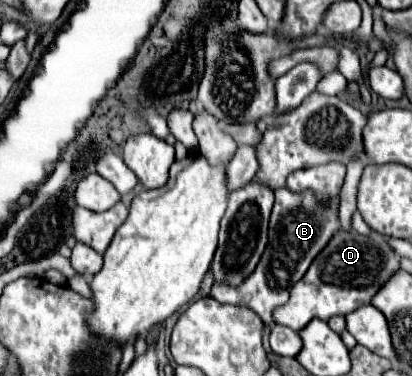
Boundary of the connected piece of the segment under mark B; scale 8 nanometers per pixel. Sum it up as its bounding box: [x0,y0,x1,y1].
[211,188,339,326]

